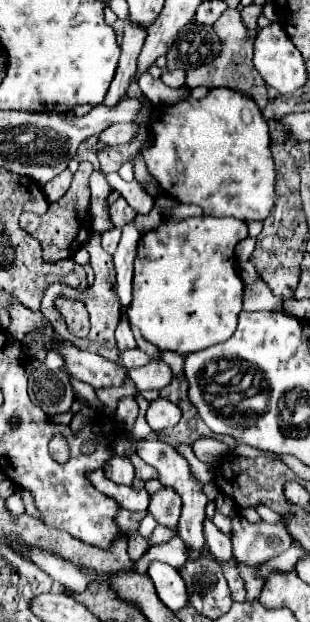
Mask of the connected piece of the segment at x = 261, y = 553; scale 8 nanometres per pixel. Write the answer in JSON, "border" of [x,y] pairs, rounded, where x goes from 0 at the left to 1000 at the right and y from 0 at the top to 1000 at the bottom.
{"border":[[[923,825],[923,828],[903,828],[903,838],[890,841],[858,841],[858,838],[839,838],[839,841],[800,841],[787,831],[755,831],[748,834],[748,876],[755,876],[755,895],[774,902],[768,915],[774,915],[774,924],[781,931],[794,934],[794,947],[800,947],[800,966],[813,963],[832,963],[839,950],[845,950],[845,931],[826,924],[826,915],[839,905],[916,889],[942,873],[942,860],[929,854],[929,838],[942,834],[942,825]]]}

